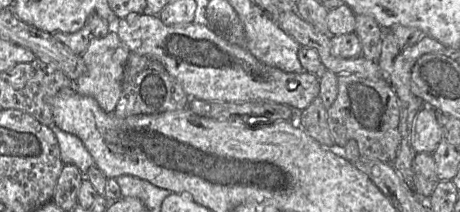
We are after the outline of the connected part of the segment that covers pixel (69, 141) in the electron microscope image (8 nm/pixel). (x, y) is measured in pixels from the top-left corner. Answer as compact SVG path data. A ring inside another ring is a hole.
M57 126L49 127L55 134L63 164L73 164L85 176L88 169L94 165L94 160L83 142L77 136L65 132Z

